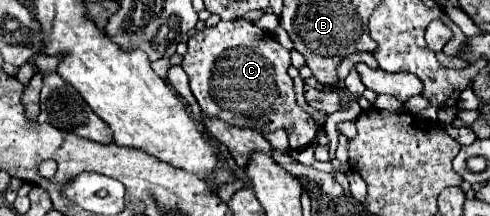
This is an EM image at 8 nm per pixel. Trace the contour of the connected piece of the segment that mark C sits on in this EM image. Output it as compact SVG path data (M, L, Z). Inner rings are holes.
M244 18L218 22L216 26L190 36L188 52L182 60L192 94L196 96L202 112L222 118L228 124L254 128L258 132L290 128L290 148L296 150L314 140L316 122L296 104L294 84L286 72L288 66L290 52L268 32Z

